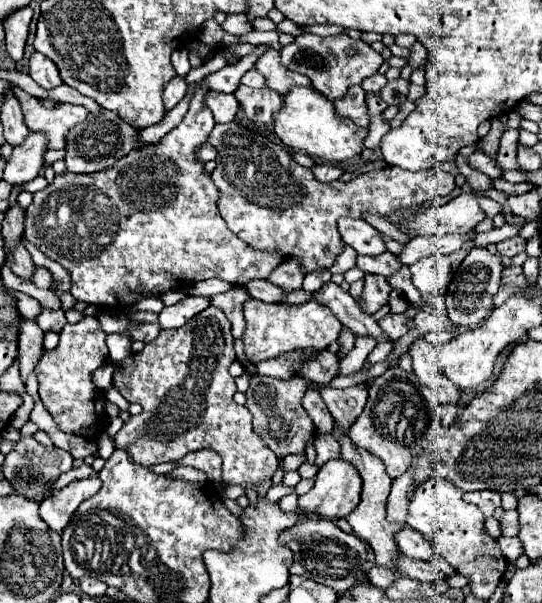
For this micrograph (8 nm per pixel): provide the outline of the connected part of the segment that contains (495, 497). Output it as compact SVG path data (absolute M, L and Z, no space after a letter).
M479 490L479 492L465 494L463 500L469 500L471 504L479 506L479 510L481 510L487 518L493 516L493 510L501 506L501 494L499 494L499 492L493 492L493 490Z

